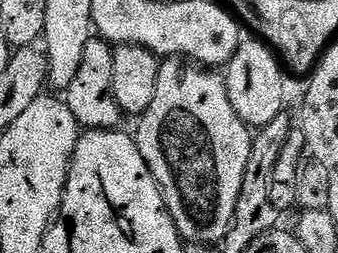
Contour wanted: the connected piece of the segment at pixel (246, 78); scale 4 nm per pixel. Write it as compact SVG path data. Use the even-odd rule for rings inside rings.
M242 39L237 52L229 59L224 77L231 106L235 106L235 114L239 114L239 118L244 124L248 124L250 129L258 130L268 126L271 120L286 107L286 73L277 53L260 39L252 39Z

